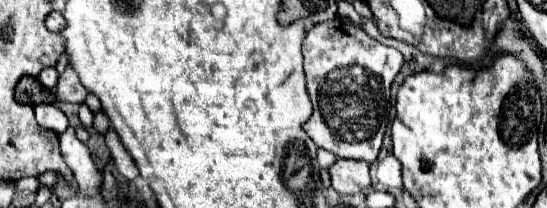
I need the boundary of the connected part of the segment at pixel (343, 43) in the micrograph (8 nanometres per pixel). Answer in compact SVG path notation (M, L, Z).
M336 17L306 33L302 55L306 87L314 105L314 113L302 129L318 147L336 157L374 163L388 125L390 85L404 63L402 53L378 43L360 25Z

